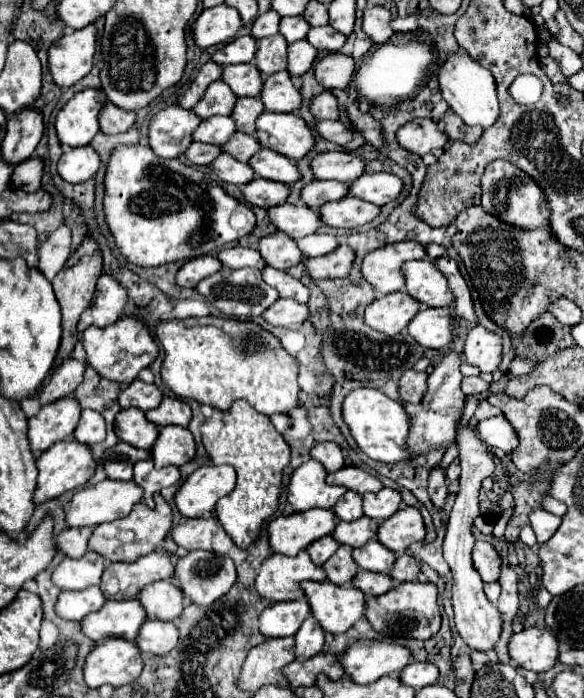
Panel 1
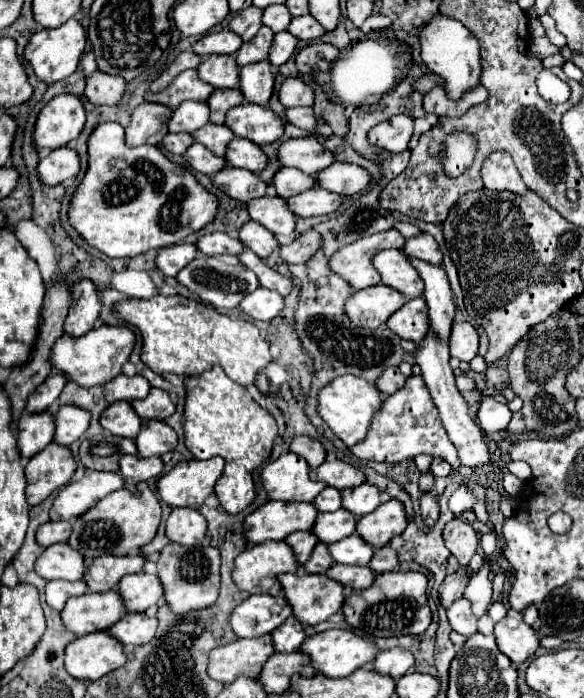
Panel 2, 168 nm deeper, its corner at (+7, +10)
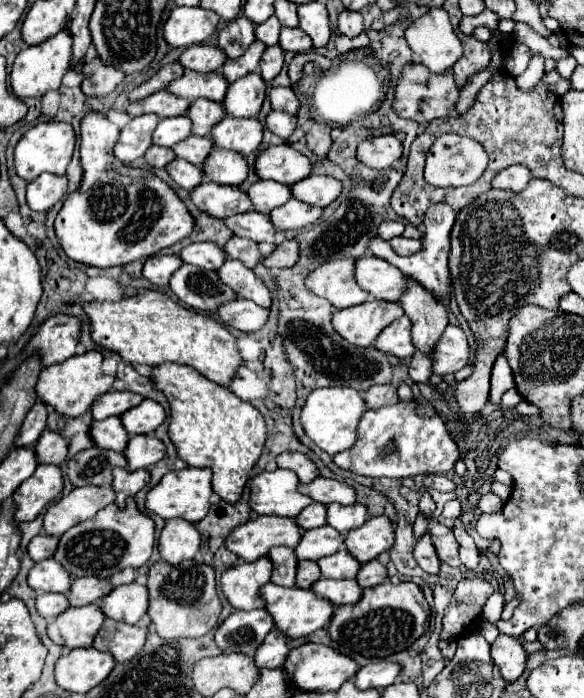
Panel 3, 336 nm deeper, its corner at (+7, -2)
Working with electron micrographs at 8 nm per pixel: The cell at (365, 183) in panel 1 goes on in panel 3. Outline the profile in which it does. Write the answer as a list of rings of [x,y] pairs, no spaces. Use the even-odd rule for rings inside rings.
[[[310,174],[310,176],[306,176],[306,180],[298,180],[296,184],[292,184],[290,192],[296,200],[324,208],[338,198],[340,188],[342,188],[340,182],[332,176]]]

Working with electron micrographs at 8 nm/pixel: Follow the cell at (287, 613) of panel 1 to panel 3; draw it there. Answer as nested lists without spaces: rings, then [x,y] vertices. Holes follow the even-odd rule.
[[[238,610],[218,624],[214,640],[224,654],[242,652],[246,656],[254,656],[256,648],[272,628],[272,616],[268,616],[266,610]]]

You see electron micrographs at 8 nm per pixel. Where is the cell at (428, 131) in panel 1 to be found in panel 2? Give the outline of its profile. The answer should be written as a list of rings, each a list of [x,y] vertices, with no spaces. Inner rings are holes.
[[[406,114],[392,116],[386,122],[380,122],[368,132],[368,140],[380,148],[386,148],[390,152],[404,152],[408,148],[408,142],[414,134],[414,118]]]

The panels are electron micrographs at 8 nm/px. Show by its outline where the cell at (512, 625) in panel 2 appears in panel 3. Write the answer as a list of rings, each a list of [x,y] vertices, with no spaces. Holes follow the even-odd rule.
[[[500,634],[490,646],[490,654],[492,662],[500,668],[500,674],[506,682],[514,682],[522,676],[526,668],[526,652],[516,638]]]

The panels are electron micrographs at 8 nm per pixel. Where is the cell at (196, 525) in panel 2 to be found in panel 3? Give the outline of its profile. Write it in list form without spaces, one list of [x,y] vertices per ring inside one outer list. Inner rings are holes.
[[[174,518],[168,520],[158,538],[158,552],[164,562],[180,564],[182,560],[192,560],[200,548],[200,534],[194,524]]]

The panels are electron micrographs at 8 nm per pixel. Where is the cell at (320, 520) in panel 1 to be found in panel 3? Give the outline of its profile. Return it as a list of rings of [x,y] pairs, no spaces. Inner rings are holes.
[[[258,516],[230,530],[224,540],[224,546],[238,558],[254,562],[260,556],[266,556],[272,546],[294,548],[300,536],[300,528],[292,522],[292,518]]]

